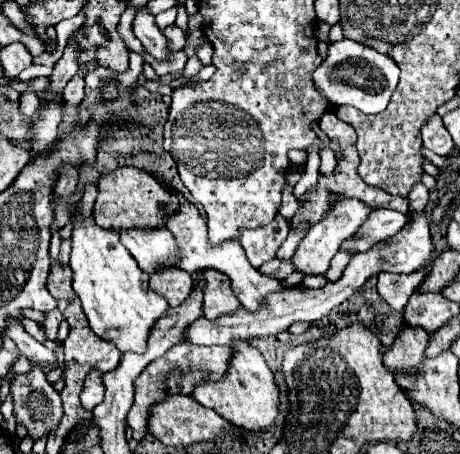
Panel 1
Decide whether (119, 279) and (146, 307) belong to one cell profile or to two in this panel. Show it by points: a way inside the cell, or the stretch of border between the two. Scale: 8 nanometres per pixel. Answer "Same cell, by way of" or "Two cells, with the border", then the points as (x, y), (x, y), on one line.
Same cell, by way of (124, 296)

